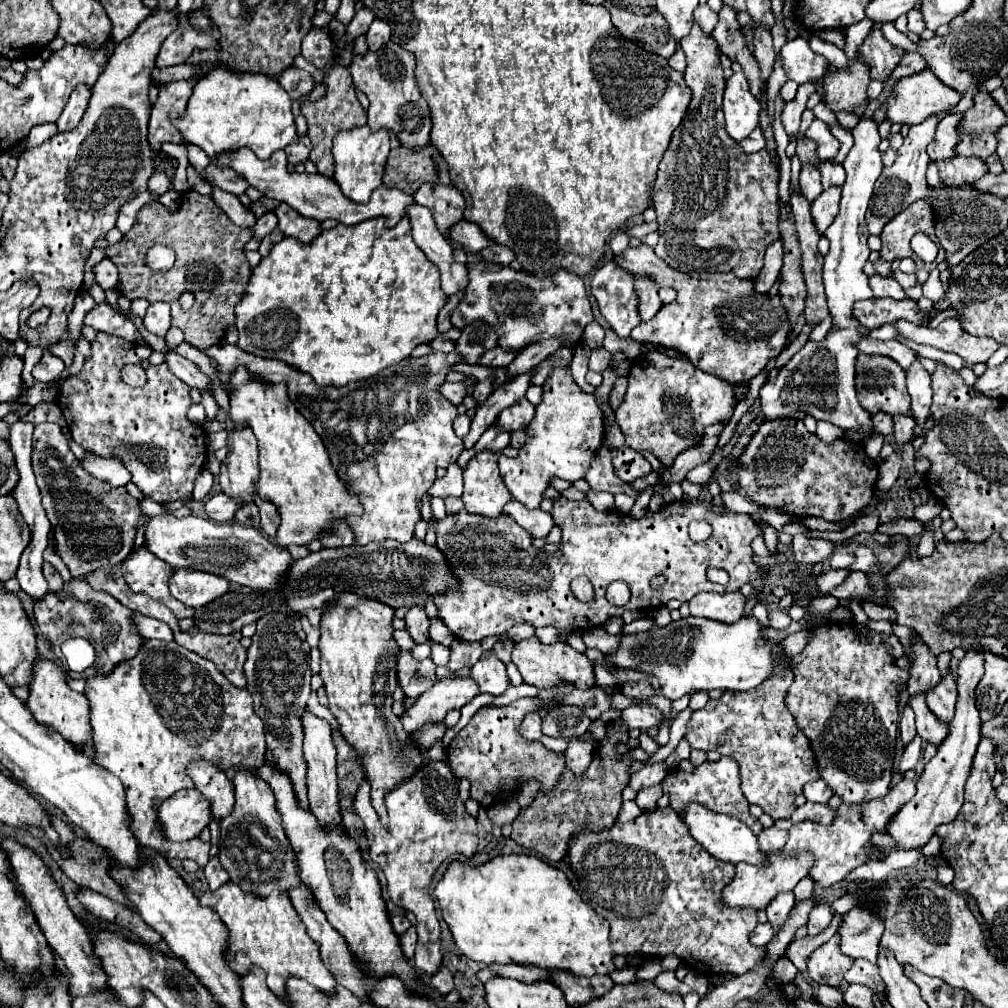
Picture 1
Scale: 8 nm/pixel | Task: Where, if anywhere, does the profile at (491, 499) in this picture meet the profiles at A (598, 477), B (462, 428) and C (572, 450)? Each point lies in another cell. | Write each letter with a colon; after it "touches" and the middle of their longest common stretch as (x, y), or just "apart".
A: apart
B: apart
C: touches (502, 478)

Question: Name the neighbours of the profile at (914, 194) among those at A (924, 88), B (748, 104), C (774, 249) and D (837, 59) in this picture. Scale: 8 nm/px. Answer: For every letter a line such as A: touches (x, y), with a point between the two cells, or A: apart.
A: touches (925, 120)
B: apart
C: apart
D: apart

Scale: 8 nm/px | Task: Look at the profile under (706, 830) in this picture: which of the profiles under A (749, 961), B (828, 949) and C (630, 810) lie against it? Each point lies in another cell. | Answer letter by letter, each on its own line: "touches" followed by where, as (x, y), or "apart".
A: touches (702, 845)
B: apart
C: apart

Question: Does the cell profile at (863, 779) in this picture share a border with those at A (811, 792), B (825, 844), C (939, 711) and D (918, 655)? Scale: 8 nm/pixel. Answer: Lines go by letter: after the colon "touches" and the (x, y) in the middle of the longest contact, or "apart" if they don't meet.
A: touches (827, 784)
B: touches (867, 800)
C: apart
D: touches (907, 684)

